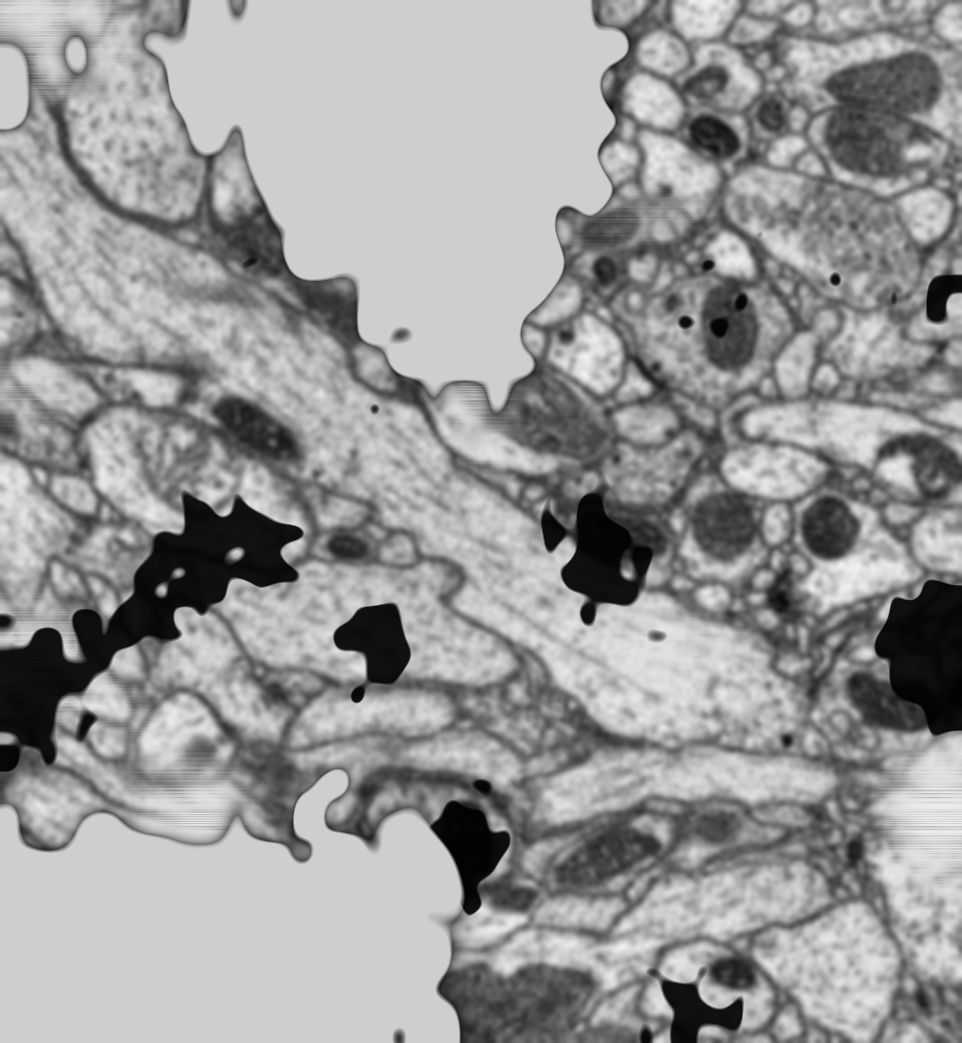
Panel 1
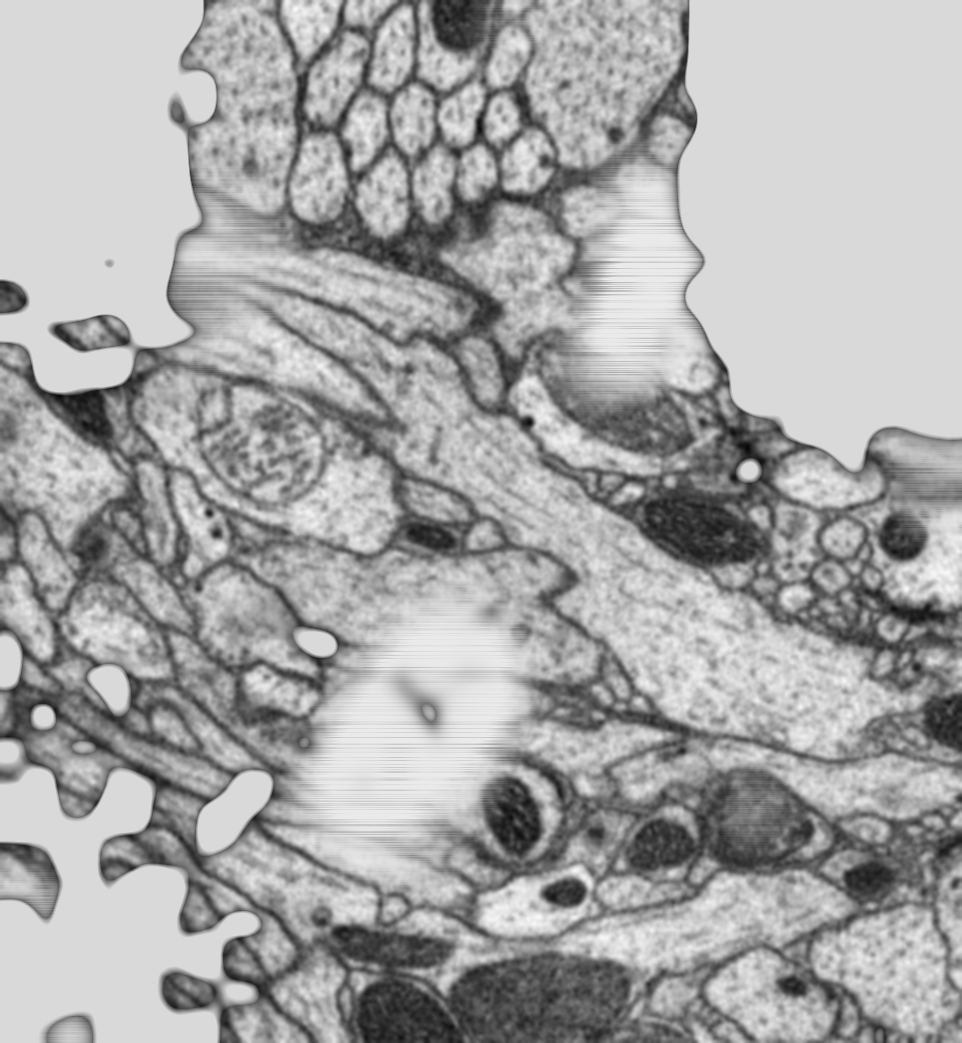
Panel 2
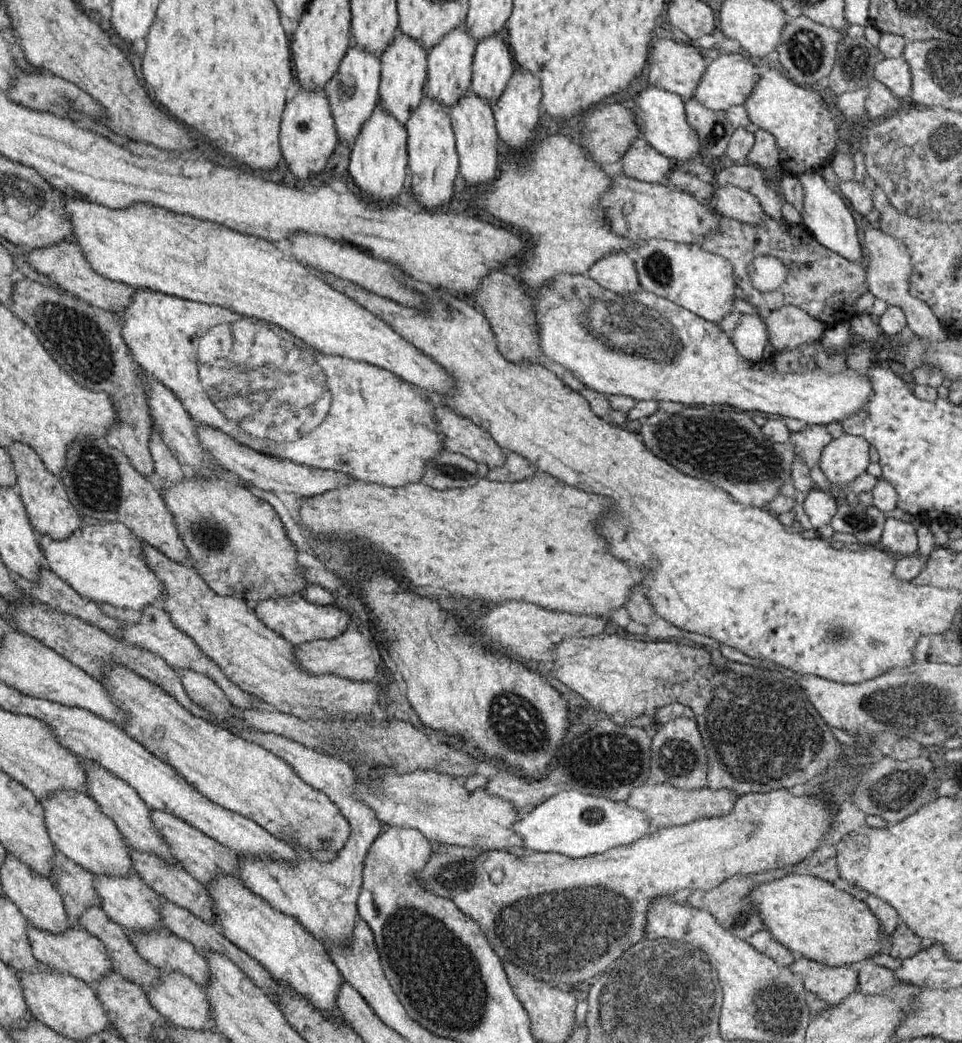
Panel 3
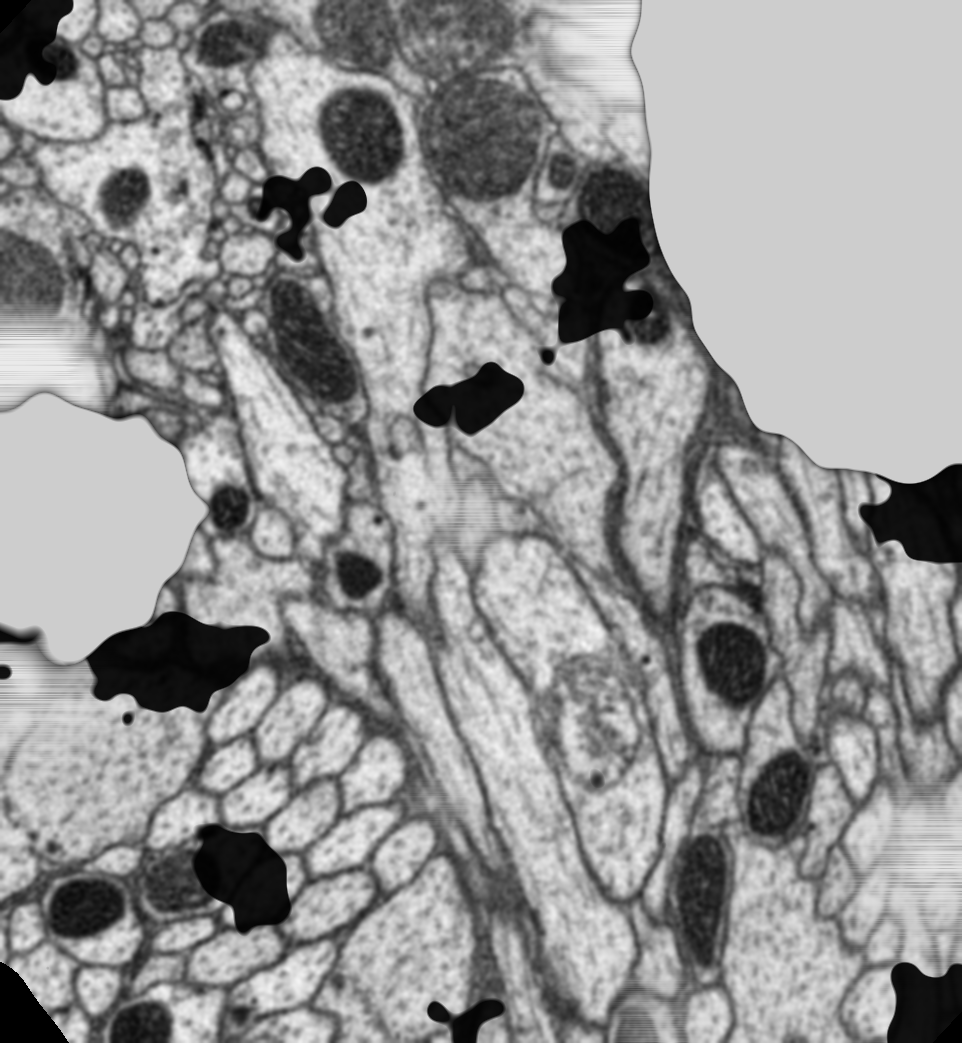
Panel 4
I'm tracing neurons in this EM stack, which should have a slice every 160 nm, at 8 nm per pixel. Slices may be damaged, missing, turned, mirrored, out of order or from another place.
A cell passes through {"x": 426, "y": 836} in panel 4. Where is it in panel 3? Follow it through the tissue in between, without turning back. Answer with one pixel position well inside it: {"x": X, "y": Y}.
{"x": 308, "y": 136}

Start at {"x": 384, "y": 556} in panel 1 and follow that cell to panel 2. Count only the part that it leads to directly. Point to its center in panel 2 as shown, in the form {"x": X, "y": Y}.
{"x": 482, "y": 537}

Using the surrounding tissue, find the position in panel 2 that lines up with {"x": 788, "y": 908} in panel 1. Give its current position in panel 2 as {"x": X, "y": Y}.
{"x": 835, "y": 914}

